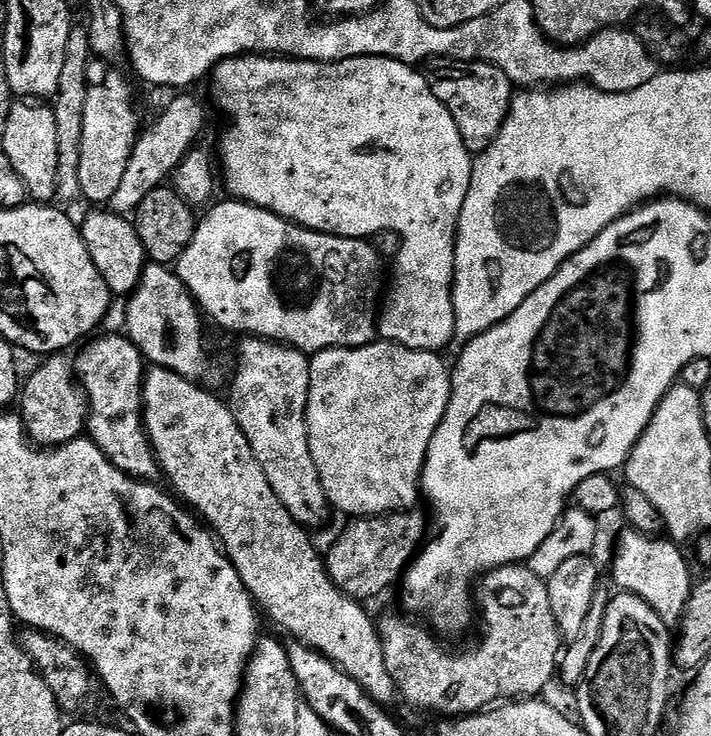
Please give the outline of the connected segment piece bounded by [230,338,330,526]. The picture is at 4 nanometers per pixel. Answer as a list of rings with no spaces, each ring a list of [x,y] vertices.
[[[244,338],[241,341],[240,353],[236,356],[236,377],[232,380],[232,400],[230,399],[234,418],[242,434],[246,434],[246,442],[250,442],[254,458],[258,458],[258,466],[262,466],[266,482],[270,482],[270,490],[278,494],[278,502],[282,502],[282,506],[299,524],[320,524],[324,520],[324,511],[329,511],[330,505],[318,478],[318,466],[314,466],[308,441],[309,357],[289,344],[277,344],[274,340]]]

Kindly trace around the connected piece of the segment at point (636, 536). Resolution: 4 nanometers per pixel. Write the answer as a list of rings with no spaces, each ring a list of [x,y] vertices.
[[[624,530],[616,540],[616,553],[612,556],[612,580],[617,584],[615,587],[621,592],[629,592],[642,598],[642,602],[655,610],[664,624],[679,625],[694,585],[694,577],[692,578],[692,572],[688,569],[684,551],[671,538]]]

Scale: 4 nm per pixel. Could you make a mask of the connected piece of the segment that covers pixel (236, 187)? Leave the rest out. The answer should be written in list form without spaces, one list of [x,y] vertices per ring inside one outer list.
[[[245,54],[245,55],[243,55],[243,56],[230,56],[230,57],[228,57],[228,59],[226,59],[226,60],[224,60],[224,61],[222,61],[222,63],[220,63],[220,64],[218,64],[218,65],[216,65],[216,67],[215,67],[215,69],[214,69],[214,71],[213,71],[213,72],[212,72],[212,73],[211,73],[211,76],[210,76],[210,81],[211,81],[211,80],[212,80],[212,88],[213,88],[213,90],[214,90],[214,91],[216,91],[216,100],[217,100],[217,102],[218,102],[218,103],[220,103],[220,108],[221,108],[221,110],[222,110],[222,111],[224,111],[224,112],[225,112],[225,114],[226,114],[226,115],[228,115],[228,120],[229,120],[229,122],[230,122],[230,123],[232,123],[232,132],[228,132],[228,133],[226,133],[226,134],[225,134],[225,136],[224,136],[224,137],[222,137],[222,138],[221,138],[221,140],[220,140],[220,160],[219,160],[219,156],[218,156],[218,164],[219,164],[219,167],[220,167],[220,168],[221,168],[221,169],[222,169],[222,184],[223,184],[223,187],[224,187],[224,184],[225,184],[225,186],[226,186],[226,187],[228,187],[228,188],[229,188],[229,190],[230,190],[230,191],[232,191],[232,192],[229,192],[229,193],[231,193],[231,195],[232,195],[232,196],[233,196],[233,197],[235,197],[235,199],[237,199],[237,200],[239,200],[239,201],[241,201],[241,202],[243,202],[243,203],[245,203],[245,204],[252,204],[252,205],[253,205],[253,206],[255,206],[255,208],[265,208],[265,209],[266,209],[266,210],[267,210],[267,211],[268,211],[268,212],[273,212],[273,214],[275,214],[275,215],[276,215],[276,216],[281,216],[281,218],[282,218],[282,219],[283,219],[283,220],[291,220],[291,221],[292,221],[292,223],[293,223],[293,224],[298,224],[298,225],[300,225],[300,227],[301,227],[301,228],[309,228],[309,230],[310,230],[310,231],[311,231],[311,232],[326,232],[326,233],[328,233],[328,235],[330,235],[330,236],[348,236],[348,237],[350,237],[350,238],[351,238],[351,239],[352,239],[352,240],[358,240],[358,239],[361,239],[361,238],[371,238],[371,237],[372,237],[372,236],[373,236],[373,234],[374,234],[374,233],[376,233],[376,232],[381,232],[381,231],[382,231],[382,230],[394,230],[394,231],[395,231],[395,232],[397,232],[397,234],[399,234],[399,235],[400,235],[400,253],[399,253],[399,254],[398,254],[398,255],[396,255],[396,257],[395,257],[395,258],[394,258],[394,264],[396,264],[396,269],[394,269],[394,270],[393,270],[393,272],[392,272],[392,289],[390,289],[390,290],[389,290],[389,292],[388,292],[388,289],[387,289],[387,292],[386,292],[386,295],[385,295],[385,296],[384,296],[384,297],[383,297],[383,300],[382,300],[382,307],[381,307],[381,308],[380,308],[380,309],[379,309],[379,312],[378,312],[378,336],[379,336],[379,339],[380,339],[380,340],[388,340],[388,341],[390,341],[390,342],[391,342],[391,344],[401,344],[401,345],[402,345],[402,346],[406,346],[406,347],[407,347],[407,348],[409,348],[409,349],[410,349],[410,350],[426,350],[426,351],[427,351],[427,352],[440,352],[440,351],[441,351],[441,350],[444,350],[444,347],[446,347],[446,346],[447,346],[447,344],[448,344],[448,343],[450,343],[450,342],[451,342],[451,343],[453,343],[453,341],[455,341],[455,340],[456,340],[456,323],[455,323],[455,322],[454,322],[454,302],[453,302],[453,301],[452,301],[452,283],[453,283],[453,282],[454,282],[454,270],[455,270],[455,269],[456,269],[456,267],[455,267],[455,266],[454,266],[454,258],[455,258],[455,257],[456,257],[456,223],[458,223],[458,222],[459,222],[459,221],[460,221],[460,215],[461,215],[461,214],[462,214],[462,206],[463,206],[463,205],[464,205],[464,203],[465,203],[465,202],[466,202],[466,194],[467,194],[467,193],[468,193],[468,191],[469,191],[469,190],[470,190],[470,178],[471,178],[471,177],[472,177],[472,161],[473,161],[473,159],[474,159],[474,156],[473,156],[473,153],[471,153],[471,152],[468,152],[468,151],[467,151],[467,150],[466,150],[466,146],[465,146],[465,145],[464,145],[464,143],[463,143],[463,142],[462,142],[462,134],[458,134],[458,126],[454,126],[454,118],[450,118],[450,110],[446,110],[446,106],[442,106],[442,102],[438,102],[438,98],[437,98],[437,97],[436,97],[436,95],[435,95],[435,94],[434,94],[434,90],[433,90],[433,89],[432,89],[432,85],[431,85],[431,83],[430,83],[430,80],[429,80],[429,77],[428,77],[428,76],[427,76],[427,75],[425,75],[425,73],[424,73],[424,76],[423,76],[423,74],[422,74],[422,73],[420,73],[420,70],[417,70],[417,69],[416,69],[416,68],[415,68],[415,67],[413,67],[413,65],[411,65],[411,64],[403,64],[403,63],[402,63],[402,62],[398,62],[398,61],[397,61],[397,60],[387,60],[387,58],[385,58],[385,57],[384,57],[384,56],[363,56],[363,57],[362,57],[362,58],[350,58],[350,59],[349,59],[349,60],[342,60],[342,61],[340,61],[340,63],[339,63],[339,64],[323,64],[323,63],[322,63],[322,62],[314,62],[314,61],[313,61],[313,60],[297,60],[297,59],[295,59],[295,58],[285,58],[285,57],[283,57],[283,56],[281,56],[281,55],[279,55],[279,54]]]

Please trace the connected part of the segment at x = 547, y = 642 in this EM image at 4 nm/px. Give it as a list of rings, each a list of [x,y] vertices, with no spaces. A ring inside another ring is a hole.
[[[506,564],[480,577],[474,600],[478,605],[479,619],[480,616],[484,619],[484,629],[480,632],[480,641],[464,653],[447,652],[440,648],[431,627],[399,611],[388,612],[378,620],[380,641],[384,643],[384,665],[396,683],[397,693],[402,700],[404,696],[410,707],[420,712],[437,712],[440,718],[474,716],[501,702],[539,697],[557,675],[558,661],[562,655],[562,637],[550,610],[550,594],[545,577],[534,574],[531,567],[524,564]]]

